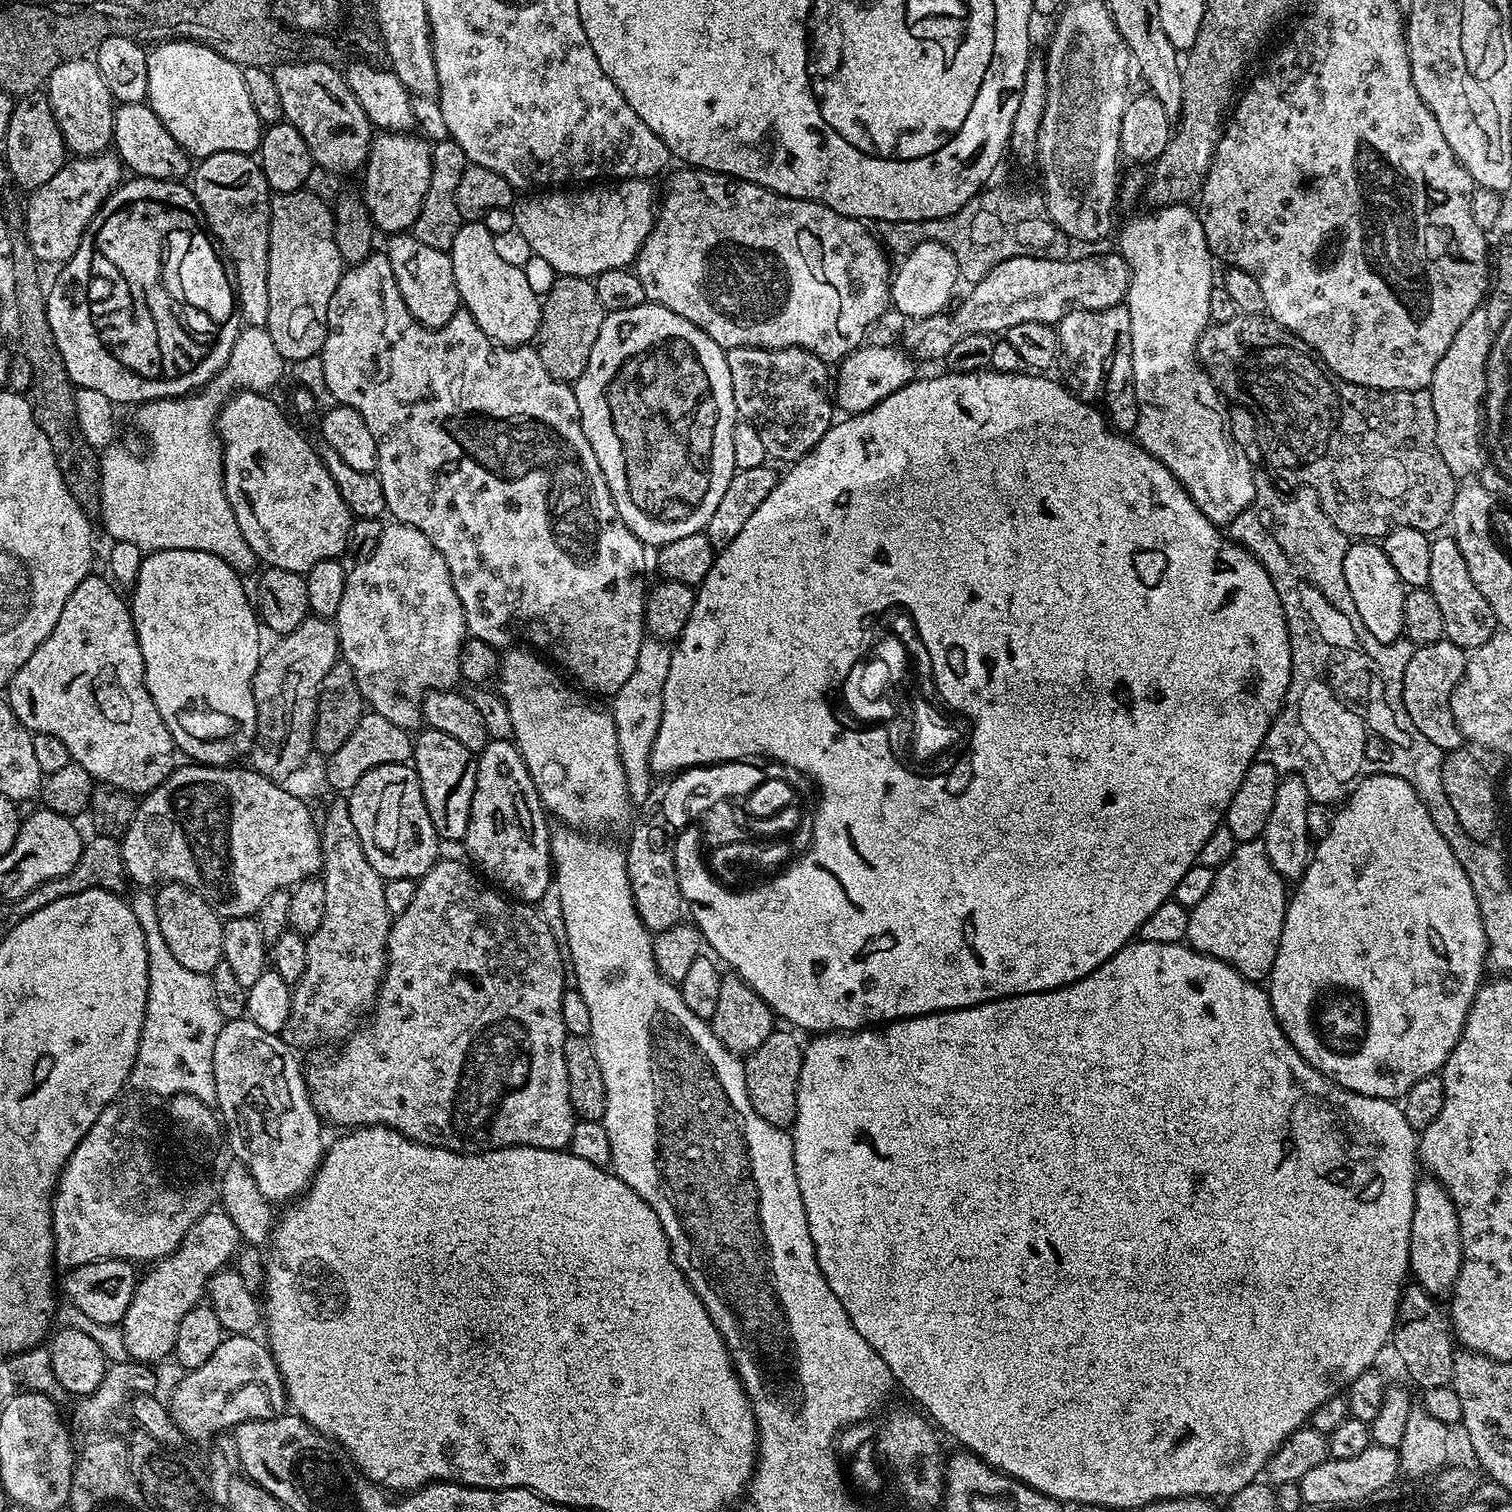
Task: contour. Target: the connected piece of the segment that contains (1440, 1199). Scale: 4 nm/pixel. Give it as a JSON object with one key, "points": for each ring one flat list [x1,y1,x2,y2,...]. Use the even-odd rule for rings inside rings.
{"points":[[1434,1178,1421,1179,1416,1186,1416,1197,1414,1198,1414,1218,1410,1226,1410,1250,1408,1251,1408,1267,1410,1276,1415,1283,1420,1284,1432,1295,1440,1298,1440,1295,1451,1293,1456,1285,1458,1270,1462,1262,1462,1242,1460,1241,1460,1223,1458,1214,1452,1199,1447,1191]]}

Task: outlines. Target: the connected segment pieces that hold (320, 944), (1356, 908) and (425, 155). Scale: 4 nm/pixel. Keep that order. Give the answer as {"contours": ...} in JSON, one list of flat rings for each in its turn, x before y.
{"contours":[[[347,799,336,801,324,812,324,821,319,821,320,849,324,858,322,879,326,886,326,914,322,926,307,937,306,970,292,989,292,1013,288,1019,290,1032,300,1044,318,1044,322,1040,345,1041,361,1023,360,1014,367,1013,384,978,384,965,388,950,388,931,393,917,386,910,386,890,382,877,366,862,358,829,350,819]],[[1369,778,1363,780,1360,786,1352,791,1351,796,1343,801,1341,808,1344,809,1339,809,1336,812,1336,820,1330,826,1330,834,1326,834,1326,838,1322,838,1315,845,1314,851,1308,861,1308,869,1304,872,1303,878,1295,885,1296,893,1294,891,1291,893,1288,909,1282,922,1282,938,1278,942,1278,954,1274,958,1272,975,1266,981,1266,991,1272,1003,1274,1014,1282,1026,1282,1030,1288,1035,1289,1042,1294,1046,1294,1050,1298,1050,1298,1054,1302,1054,1302,1058,1306,1058,1306,1062,1310,1062,1310,1066,1314,1066,1314,1070,1318,1070,1323,1076,1328,1077,1328,1079,1334,1081,1338,1086,1342,1086,1348,1092,1357,1092,1363,1096,1373,1096,1374,1098,1382,1098,1383,1100,1399,1101,1408,1093,1410,1086,1414,1086,1414,1082,1418,1082,1427,1076,1437,1075,1442,1067,1442,1061,1448,1057,1448,1052,1454,1050,1456,1041,1464,1029,1464,1018,1470,1010,1472,998,1476,995,1476,991,1480,989,1482,983,1480,963,1487,958,1488,952,1490,953,1490,945,1488,935,1482,931,1478,902,1472,898,1470,878,1464,876,1462,862,1458,862,1454,858,1454,854,1450,851,1446,838,1442,838,1438,829,1433,828,1430,814,1424,811,1424,805,1417,801,1416,791,1409,788,1408,783,1395,778]],[[381,131,379,134,373,135,372,145,368,151,368,163,362,169,364,175,364,192,362,191,362,199,364,205,368,208,368,213,372,216,372,223,377,229,384,234,404,234,412,229,414,222,418,218,418,210,422,210,422,202,426,198,426,190,430,190,430,170,432,169,432,150,429,141,419,140,418,137,412,136,408,132,386,132]]]}

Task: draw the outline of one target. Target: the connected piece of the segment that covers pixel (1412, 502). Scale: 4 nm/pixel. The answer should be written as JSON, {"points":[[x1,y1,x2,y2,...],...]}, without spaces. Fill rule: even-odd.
{"points":[[1248,313,1238,314,1234,319,1224,322,1224,323,1211,323,1207,328,1205,328,1203,334,1199,338,1197,344,1197,359,1200,361,1200,364,1203,366,1204,371,1207,373,1209,378,1212,380,1212,383,1217,389,1219,389,1221,395,1228,399,1231,403,1249,409,1252,414,1254,414,1256,425,1258,426,1258,436,1259,436,1259,446,1261,452,1261,459,1263,463,1266,462,1265,469,1272,478,1281,485,1284,485,1288,488,1312,488,1314,494,1318,494,1320,499,1320,505,1322,510,1326,514,1326,518,1330,518,1330,522,1334,522,1334,526,1338,526,1338,530,1342,530,1345,536,1354,539,1354,540,1380,540,1383,539,1386,533,1390,529,1396,528,1413,528,1414,530,1422,530,1429,534,1435,533,1437,530,1435,528,1445,527,1446,521,1449,519,1452,507,1454,506,1454,494,1456,493,1456,485,1458,483,1458,477,1452,473,1450,466,1446,466,1446,461,1443,460,1442,454,1438,454,1438,442,1436,441,1436,419,1434,418,1434,402,1432,401,1432,393,1428,388,1419,388,1411,392,1410,390,1398,390,1397,392,1387,392,1386,390,1378,390,1377,388,1367,388,1366,386,1358,386,1357,384,1351,384,1345,380,1338,380,1332,374,1325,370,1324,366,1309,353,1304,354,1300,349,1301,342,1298,337,1293,332,1285,332,1283,326,1279,324,1277,320,1273,320,1267,315,1261,314,1259,316,1252,316]]}

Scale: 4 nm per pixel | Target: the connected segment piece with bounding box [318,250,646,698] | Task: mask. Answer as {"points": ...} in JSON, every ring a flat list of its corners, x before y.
{"points":[[376,250,362,262,351,265,341,276,330,298,328,333,318,363,328,392,336,399,333,401,337,405,358,410,358,414,362,414,362,422,366,422,370,429,370,434,374,434,374,442,378,446,375,475,380,477,382,491,386,493,387,515,395,523,409,524,414,526,414,530,422,530,422,534,434,542,438,554,446,558,454,590,458,590,458,598,466,614,469,637,486,642,497,650,527,646,551,658,569,677,576,676,575,683,585,693,597,692,600,696,611,698,618,690,622,690,622,686,626,686,630,679,630,674,634,674,634,666,638,666,638,650,646,639,646,548,628,529,626,522,622,522,614,506,614,498,610,494,610,486,606,486,602,466,598,466,598,458,594,458,594,450,590,450,590,442,586,442,586,434,582,434,575,391,565,381,556,380,549,374,546,366,542,366,542,358,535,347,507,348,496,344,480,329,478,322,474,322,471,314,463,310,456,312,454,318,446,322,446,326,423,328,410,314,410,310,406,310,406,302,402,302,402,294,398,290,394,270,390,270,387,255]]}

